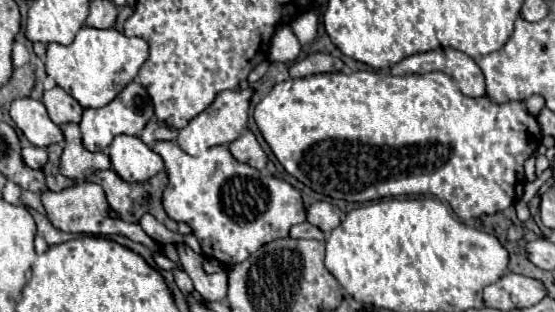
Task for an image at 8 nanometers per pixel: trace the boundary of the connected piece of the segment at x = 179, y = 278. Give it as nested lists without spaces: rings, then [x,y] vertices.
[[[173,269],[173,275],[175,275],[175,281],[177,281],[177,287],[179,287],[185,295],[193,293],[193,283],[191,283],[191,279],[189,279],[189,275],[187,275],[185,271]]]

